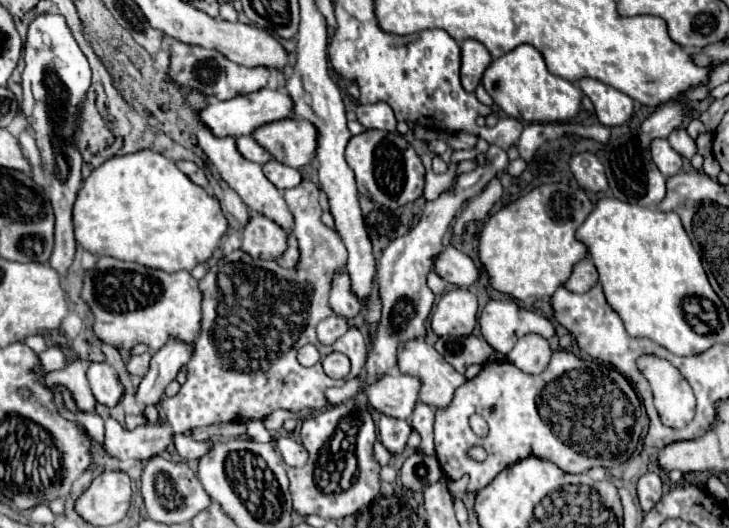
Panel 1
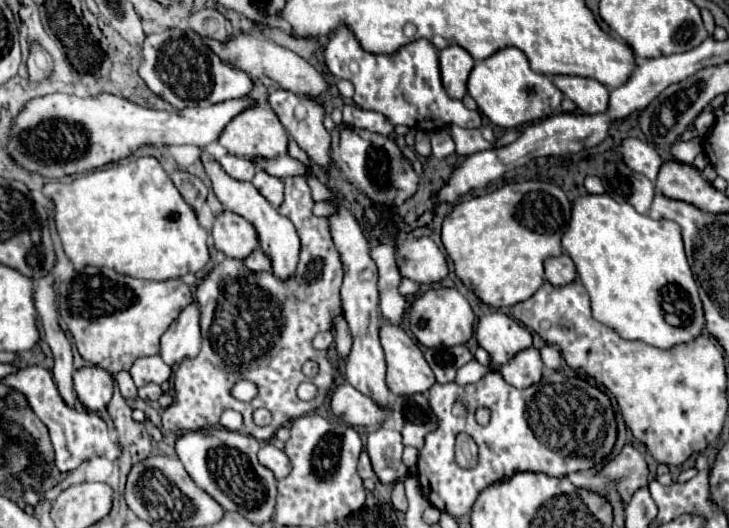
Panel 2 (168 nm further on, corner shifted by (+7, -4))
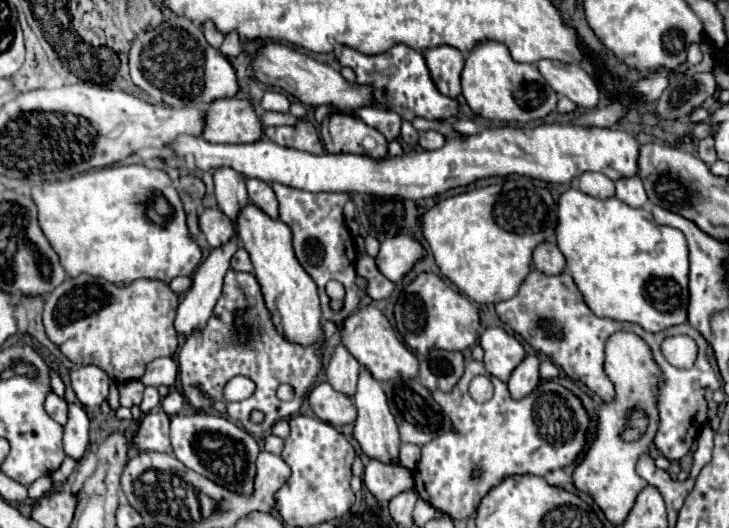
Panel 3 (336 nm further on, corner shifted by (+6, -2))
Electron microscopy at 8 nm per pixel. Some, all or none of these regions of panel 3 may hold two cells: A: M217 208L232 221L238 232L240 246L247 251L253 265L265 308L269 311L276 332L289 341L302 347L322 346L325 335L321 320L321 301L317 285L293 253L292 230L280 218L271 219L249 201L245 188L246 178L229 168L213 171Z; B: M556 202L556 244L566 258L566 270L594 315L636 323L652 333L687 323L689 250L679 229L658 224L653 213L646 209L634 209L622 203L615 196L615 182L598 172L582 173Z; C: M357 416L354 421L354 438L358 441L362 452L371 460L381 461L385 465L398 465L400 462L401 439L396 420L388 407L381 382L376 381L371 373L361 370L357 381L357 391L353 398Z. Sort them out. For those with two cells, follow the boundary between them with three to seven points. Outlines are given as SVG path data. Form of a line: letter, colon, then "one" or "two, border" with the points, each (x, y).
A: two, border (250, 204), (239, 213), (236, 226)
B: two, border (575, 183), (591, 196), (598, 198), (614, 196)
C: one

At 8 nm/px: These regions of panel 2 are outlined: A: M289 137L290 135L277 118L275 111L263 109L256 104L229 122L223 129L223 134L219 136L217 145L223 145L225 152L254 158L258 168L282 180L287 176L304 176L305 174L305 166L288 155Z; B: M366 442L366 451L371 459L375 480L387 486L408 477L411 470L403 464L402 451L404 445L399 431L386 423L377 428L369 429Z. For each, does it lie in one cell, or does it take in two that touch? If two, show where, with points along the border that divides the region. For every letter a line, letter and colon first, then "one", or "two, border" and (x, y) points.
A: two, border (287, 155), (283, 154), (272, 160), (261, 157), (254, 158)
B: one

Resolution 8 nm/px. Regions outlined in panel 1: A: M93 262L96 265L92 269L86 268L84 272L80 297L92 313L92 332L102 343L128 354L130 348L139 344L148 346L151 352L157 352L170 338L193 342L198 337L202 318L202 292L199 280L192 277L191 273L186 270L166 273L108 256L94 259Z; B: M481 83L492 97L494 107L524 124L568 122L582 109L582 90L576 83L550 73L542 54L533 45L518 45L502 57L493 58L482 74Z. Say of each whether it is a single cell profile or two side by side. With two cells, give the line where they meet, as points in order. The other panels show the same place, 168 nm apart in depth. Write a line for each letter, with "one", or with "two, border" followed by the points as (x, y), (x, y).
A: one
B: one

